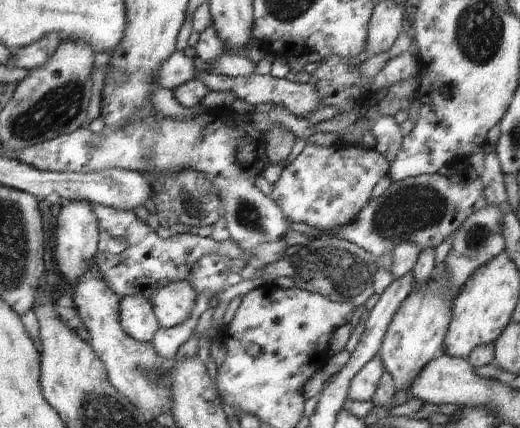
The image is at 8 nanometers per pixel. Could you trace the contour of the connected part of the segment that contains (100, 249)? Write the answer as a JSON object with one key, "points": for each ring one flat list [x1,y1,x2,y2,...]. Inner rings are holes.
{"points":[[90,203,89,207,99,224,95,267,106,284,121,297,138,292,149,293,155,287,184,280,192,263,208,253,222,253,230,260,239,258,246,263,249,259,249,255,231,238,220,242,192,232,163,239,131,210,115,209,100,203]]}

